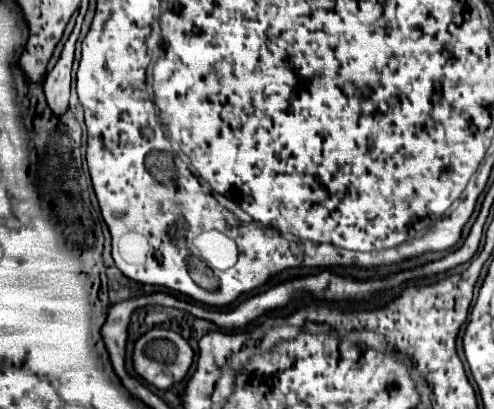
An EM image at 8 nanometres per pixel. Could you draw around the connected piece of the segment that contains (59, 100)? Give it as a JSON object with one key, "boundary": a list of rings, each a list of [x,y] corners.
{"boundary":[[[79,28],[65,42],[65,48],[61,52],[61,58],[59,58],[57,66],[47,74],[45,84],[43,84],[43,92],[45,92],[47,104],[49,104],[49,108],[53,110],[55,116],[61,116],[61,112],[65,112],[67,106],[69,106],[71,64],[73,64],[73,50],[75,50],[77,36],[79,36]]]}

